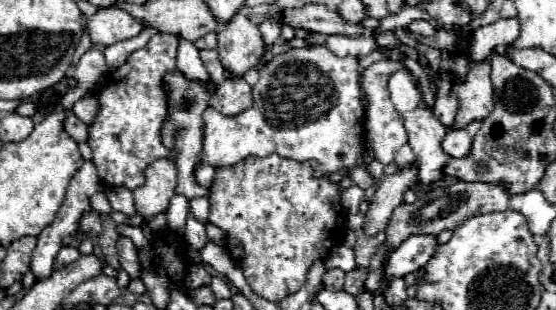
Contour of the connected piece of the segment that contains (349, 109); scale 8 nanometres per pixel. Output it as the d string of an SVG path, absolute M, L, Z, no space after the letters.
M309 45L309 47L293 47L281 55L275 55L271 61L259 65L259 81L253 87L253 107L243 111L241 115L227 117L207 107L203 113L203 149L199 153L199 161L211 167L227 167L237 161L247 159L249 155L265 157L269 153L277 153L285 159L319 161L319 175L331 175L337 171L351 173L353 167L363 163L365 151L365 107L363 93L359 87L359 57L347 55L337 57L325 45Z

